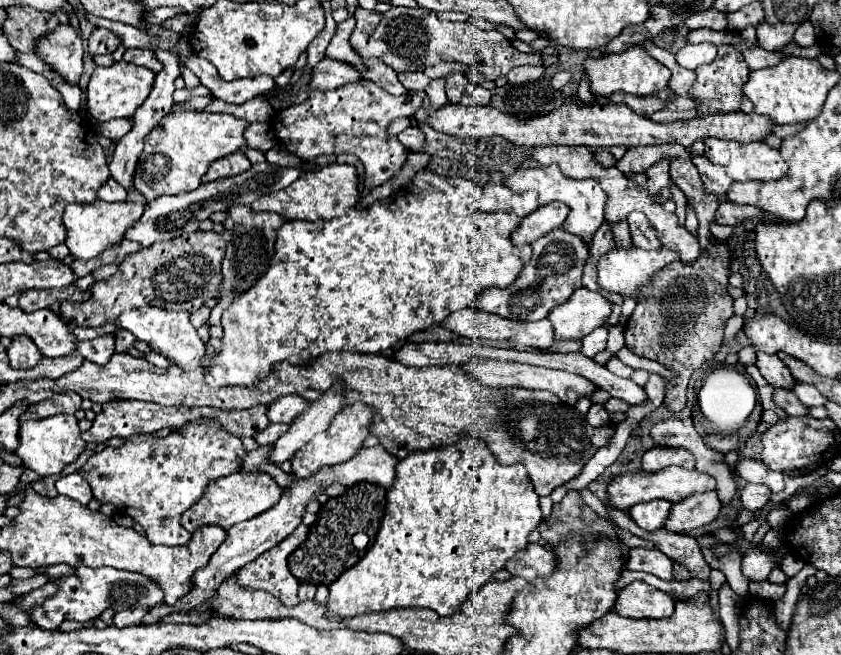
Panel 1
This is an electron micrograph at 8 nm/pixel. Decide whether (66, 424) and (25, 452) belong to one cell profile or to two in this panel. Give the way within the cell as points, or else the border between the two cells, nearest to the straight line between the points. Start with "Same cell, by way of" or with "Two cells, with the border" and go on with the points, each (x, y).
Same cell, by way of (46, 443)

